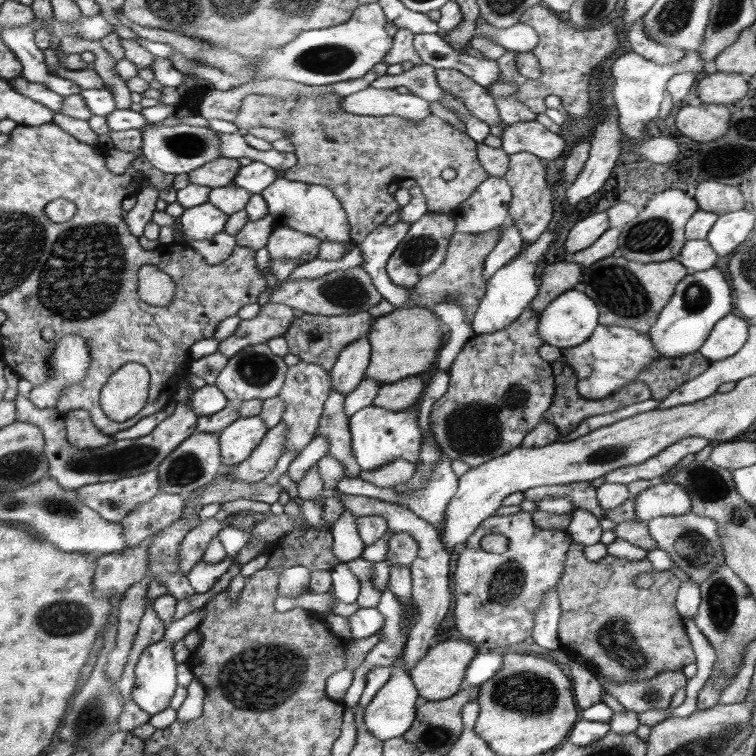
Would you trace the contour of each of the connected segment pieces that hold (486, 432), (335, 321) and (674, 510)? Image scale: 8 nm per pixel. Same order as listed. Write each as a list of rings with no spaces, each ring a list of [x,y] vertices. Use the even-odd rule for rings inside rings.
[[[527,307],[503,329],[490,334],[474,334],[450,365],[448,390],[432,404],[429,417],[434,438],[448,458],[462,460],[471,467],[484,464],[521,447],[524,436],[542,421],[554,398],[555,377],[551,363],[538,354],[538,348],[544,344],[538,332],[538,319],[539,315]]]
[[[368,312],[340,316],[300,313],[294,317],[290,328],[283,334],[283,337],[288,344],[288,353],[298,356],[301,361],[318,364],[329,372],[346,345],[353,343],[361,336],[367,336],[373,321],[374,318]]]
[[[655,481],[648,489],[633,497],[633,500],[636,519],[644,522],[659,516],[683,515],[692,508],[690,494],[674,482]]]

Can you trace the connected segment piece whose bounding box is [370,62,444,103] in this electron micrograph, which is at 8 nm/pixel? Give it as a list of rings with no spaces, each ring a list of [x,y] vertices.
[[[422,62],[422,64],[414,64],[410,70],[402,71],[402,74],[390,76],[386,73],[379,76],[374,82],[370,83],[370,87],[377,89],[392,88],[398,86],[406,86],[409,92],[427,100],[429,103],[444,98],[444,92],[438,85],[436,80],[436,71],[433,66]]]

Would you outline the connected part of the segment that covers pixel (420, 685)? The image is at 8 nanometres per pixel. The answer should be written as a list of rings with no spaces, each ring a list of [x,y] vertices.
[[[446,640],[438,642],[427,654],[419,660],[411,670],[409,676],[419,696],[427,701],[440,701],[451,698],[460,690],[464,674],[472,658],[480,650],[474,650],[474,645],[462,640]]]

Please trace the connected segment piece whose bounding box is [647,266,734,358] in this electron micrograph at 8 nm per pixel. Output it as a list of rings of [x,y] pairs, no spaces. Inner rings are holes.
[[[718,268],[690,272],[676,285],[673,296],[647,336],[662,357],[680,358],[692,354],[704,344],[714,325],[731,313],[733,301],[733,291]]]

